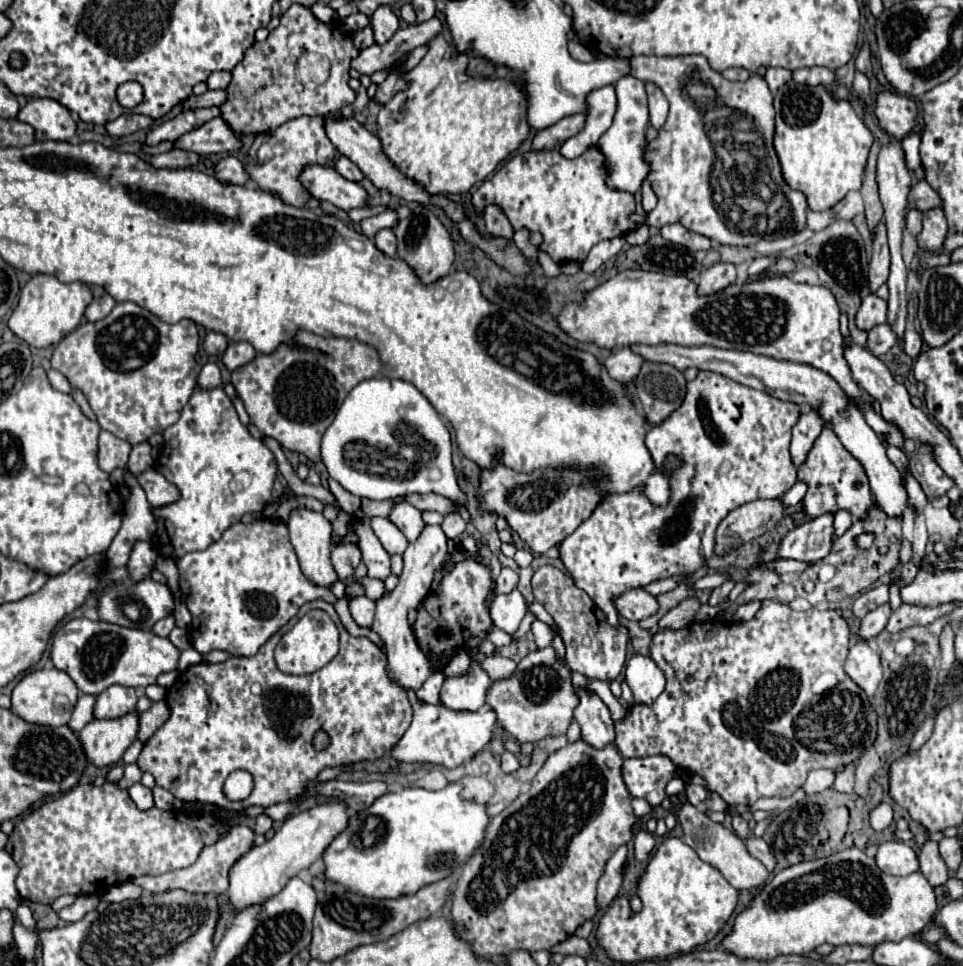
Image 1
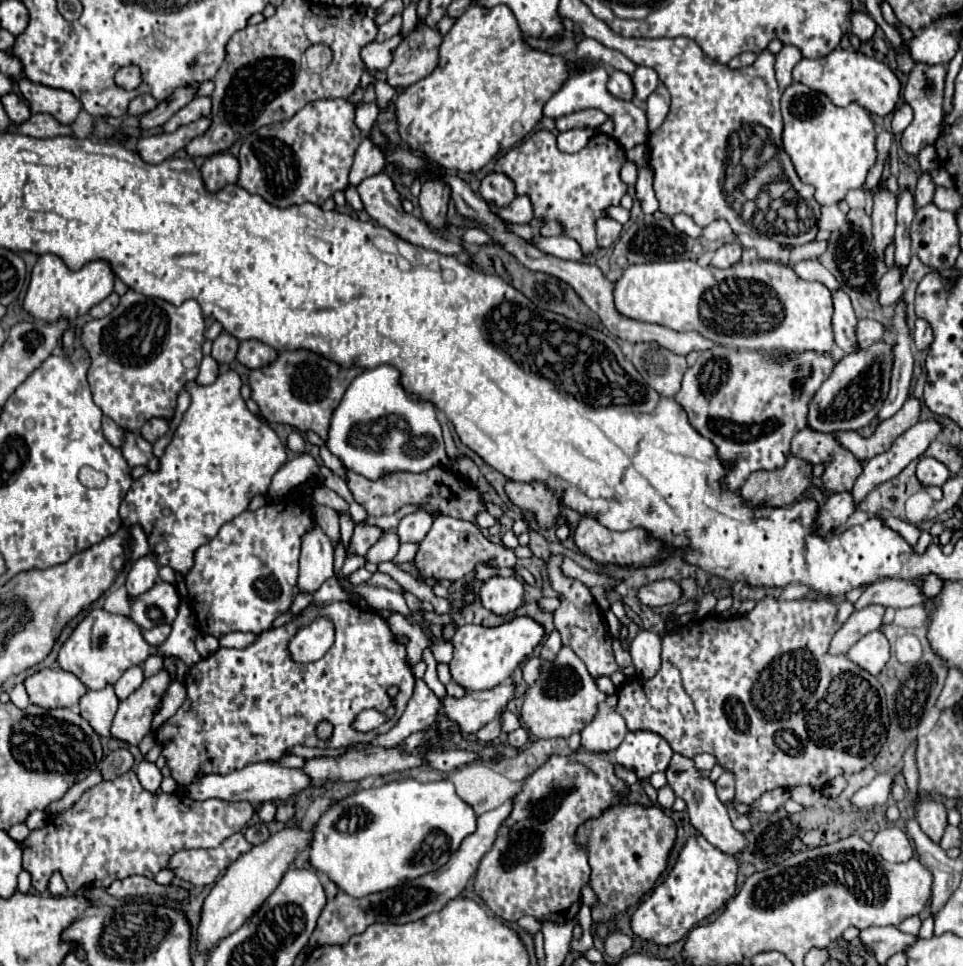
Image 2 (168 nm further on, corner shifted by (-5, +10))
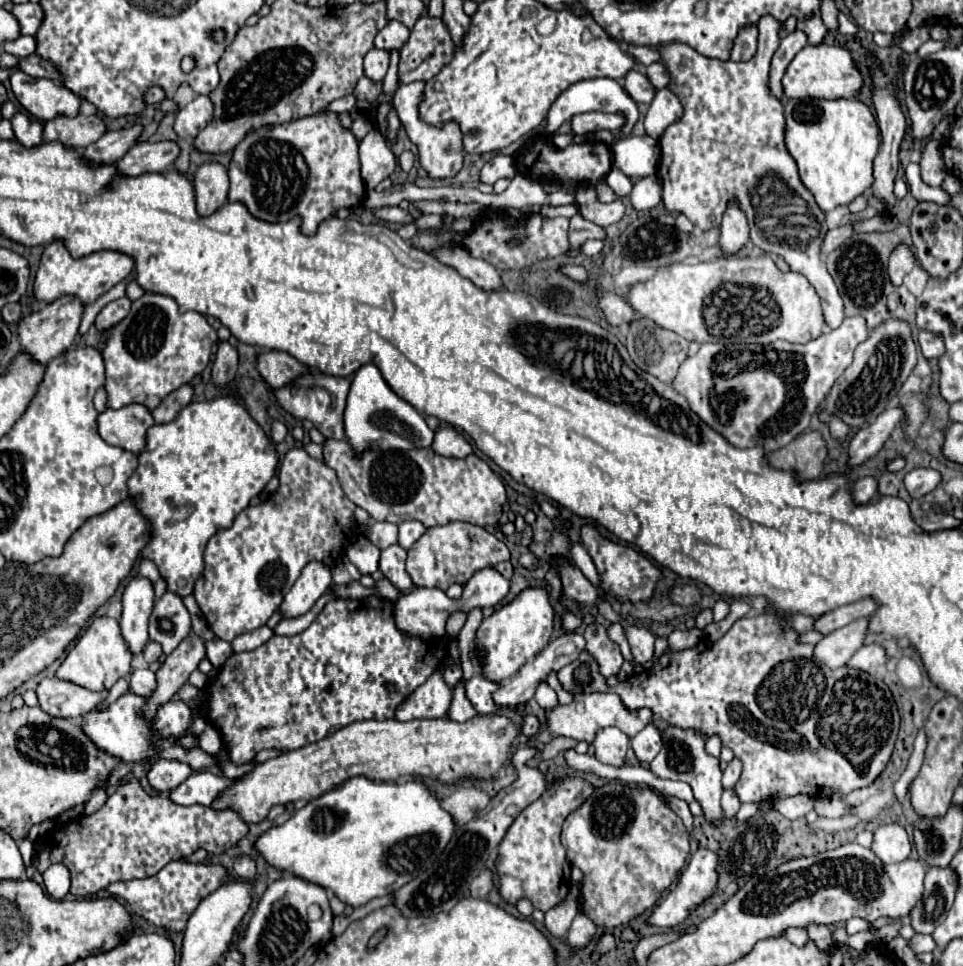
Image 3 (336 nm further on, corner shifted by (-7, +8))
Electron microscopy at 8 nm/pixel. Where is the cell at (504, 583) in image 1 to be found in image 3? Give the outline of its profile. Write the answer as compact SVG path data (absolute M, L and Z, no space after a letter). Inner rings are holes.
M454 521L426 529L426 533L416 541L416 545L408 549L406 571L416 587L438 587L446 591L452 583L464 585L478 569L492 567L508 559L510 551L506 543L500 541L496 535L488 533L484 527L478 525Z

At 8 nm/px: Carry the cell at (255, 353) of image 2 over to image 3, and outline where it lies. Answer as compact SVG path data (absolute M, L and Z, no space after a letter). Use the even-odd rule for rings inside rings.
M260 351L258 353L258 371L270 387L280 389L284 385L290 385L296 377L302 377L308 371L308 367L302 365L300 361L296 361L288 353Z

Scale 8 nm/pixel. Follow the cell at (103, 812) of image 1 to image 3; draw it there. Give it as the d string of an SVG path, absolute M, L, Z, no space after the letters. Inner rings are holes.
M130 777L126 785L114 789L102 809L58 831L50 845L38 851L34 865L44 873L50 865L64 863L72 875L72 895L86 897L116 881L152 877L172 859L190 857L202 847L212 855L226 853L246 833L248 825L230 809L214 811L202 805L182 807L168 797L148 795L138 779Z

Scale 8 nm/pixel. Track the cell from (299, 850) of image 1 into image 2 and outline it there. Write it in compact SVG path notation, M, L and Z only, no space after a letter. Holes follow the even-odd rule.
M300 825L284 827L282 831L270 835L264 843L254 845L248 853L242 853L216 881L214 889L204 901L202 921L198 927L198 949L212 949L220 939L232 935L240 929L246 919L276 891L278 883L282 881L288 867L296 861L298 853L310 847L310 839L314 835L314 825L310 829L302 829Z

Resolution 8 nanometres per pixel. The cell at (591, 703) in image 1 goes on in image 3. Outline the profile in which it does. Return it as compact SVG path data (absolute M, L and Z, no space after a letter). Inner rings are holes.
M606 727L602 729L594 743L596 747L596 759L606 763L606 765L612 765L612 767L624 767L626 765L626 751L630 747L630 741L628 741L628 735L622 733L620 729L616 727Z

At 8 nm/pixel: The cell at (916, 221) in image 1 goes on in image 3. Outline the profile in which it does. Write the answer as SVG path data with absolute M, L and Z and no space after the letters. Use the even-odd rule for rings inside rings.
M926 141L922 149L922 159L920 159L920 171L922 179L928 185L942 185L946 177L946 167L942 161L942 151L938 141Z

